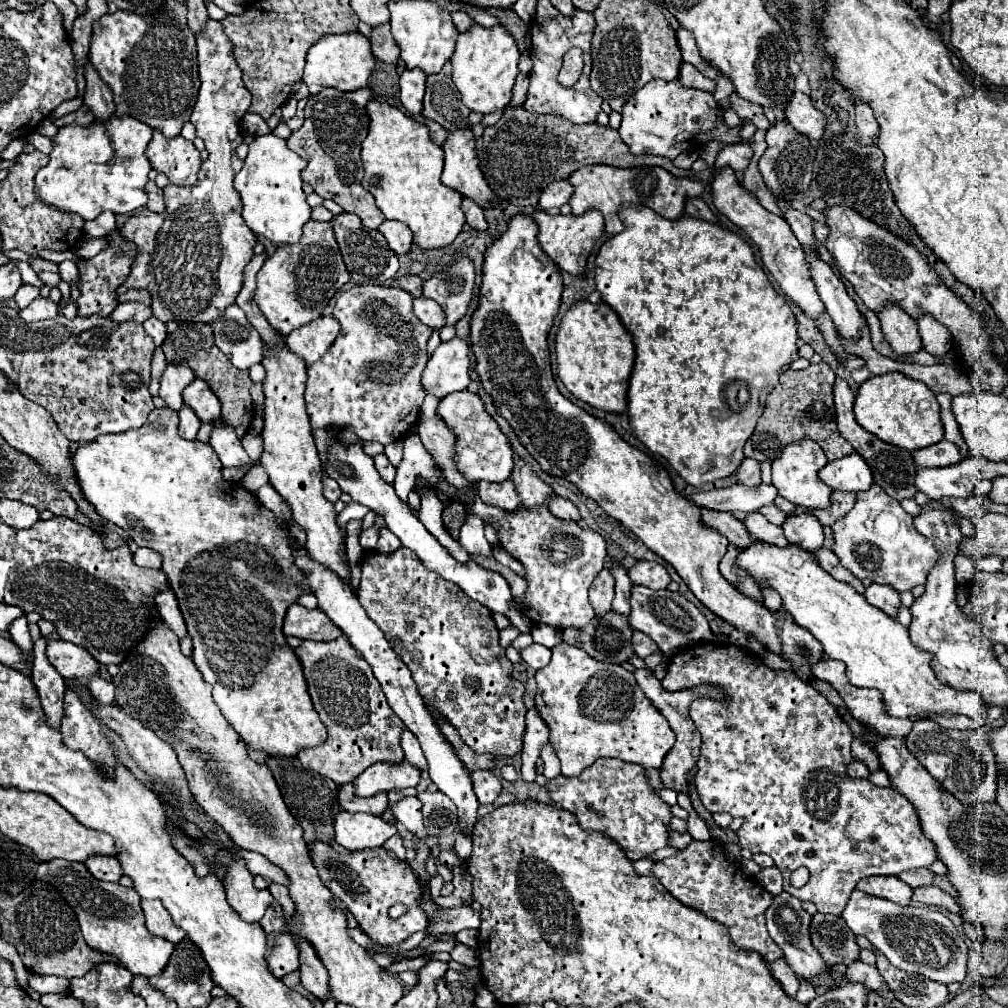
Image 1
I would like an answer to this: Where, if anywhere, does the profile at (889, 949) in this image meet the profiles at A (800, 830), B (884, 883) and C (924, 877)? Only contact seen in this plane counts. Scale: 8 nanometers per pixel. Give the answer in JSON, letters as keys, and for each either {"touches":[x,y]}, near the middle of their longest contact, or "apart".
{"A":{"touches":[846,901]},"B":{"touches":[882,897]},"C":"apart"}

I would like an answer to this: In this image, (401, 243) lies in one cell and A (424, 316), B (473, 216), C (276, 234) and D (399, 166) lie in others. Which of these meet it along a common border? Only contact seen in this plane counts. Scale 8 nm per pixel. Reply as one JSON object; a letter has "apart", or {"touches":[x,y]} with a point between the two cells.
{"A":"apart","B":"apart","C":"apart","D":{"touches":[404,224]}}

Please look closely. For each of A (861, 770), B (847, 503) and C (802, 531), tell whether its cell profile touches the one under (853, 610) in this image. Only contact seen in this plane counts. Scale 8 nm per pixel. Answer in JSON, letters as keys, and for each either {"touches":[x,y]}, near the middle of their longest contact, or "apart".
{"A":"apart","B":"apart","C":{"touches":[802,546]}}

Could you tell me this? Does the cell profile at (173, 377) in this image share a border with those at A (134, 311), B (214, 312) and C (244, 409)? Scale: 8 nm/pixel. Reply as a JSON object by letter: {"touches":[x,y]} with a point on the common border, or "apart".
{"A":"apart","B":"apart","C":{"touches":[185,364]}}

